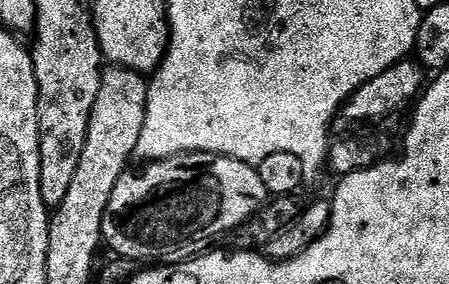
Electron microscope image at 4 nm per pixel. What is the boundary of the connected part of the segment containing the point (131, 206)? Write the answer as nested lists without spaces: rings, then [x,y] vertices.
[[[182,152],[179,156],[151,160],[141,166],[143,168],[127,167],[126,172],[120,174],[104,210],[102,238],[105,247],[110,247],[113,255],[123,260],[173,261],[177,257],[174,255],[184,251],[189,244],[202,244],[243,227],[268,202],[257,167],[231,156],[218,156],[214,152]]]

